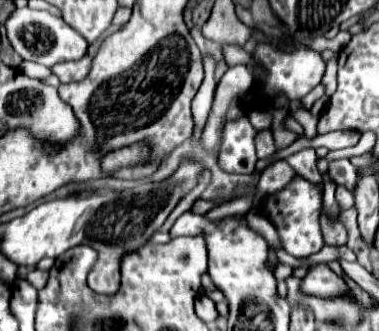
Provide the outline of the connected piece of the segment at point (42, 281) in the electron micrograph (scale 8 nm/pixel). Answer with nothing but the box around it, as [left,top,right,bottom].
[26,269,49,290]

